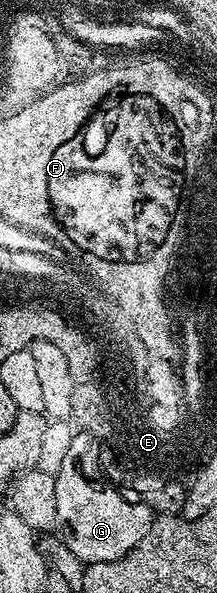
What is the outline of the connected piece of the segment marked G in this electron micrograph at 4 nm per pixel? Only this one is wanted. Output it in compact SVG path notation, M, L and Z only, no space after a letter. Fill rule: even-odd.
M88 432L74 433L73 447L55 474L57 505L64 521L65 518L69 521L69 530L73 533L73 539L68 539L68 548L86 564L119 560L119 556L127 556L127 552L131 552L131 548L135 548L135 544L139 544L139 540L151 532L155 521L155 511L146 501L132 502L124 498L116 485L94 473L97 453L94 435Z

